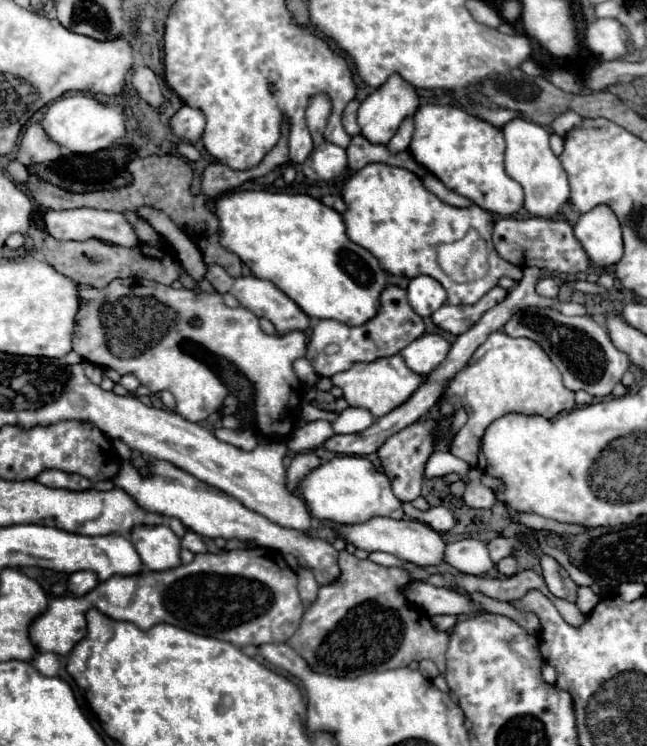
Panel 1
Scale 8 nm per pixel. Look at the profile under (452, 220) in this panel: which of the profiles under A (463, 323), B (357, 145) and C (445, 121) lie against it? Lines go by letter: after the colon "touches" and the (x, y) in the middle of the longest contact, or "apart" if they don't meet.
A: touches (475, 302)
B: touches (391, 165)
C: touches (483, 208)

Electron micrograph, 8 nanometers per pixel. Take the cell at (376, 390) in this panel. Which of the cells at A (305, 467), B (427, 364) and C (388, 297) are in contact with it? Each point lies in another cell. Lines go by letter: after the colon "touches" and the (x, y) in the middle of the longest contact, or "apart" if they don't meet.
A: apart
B: touches (410, 368)
C: touches (364, 362)

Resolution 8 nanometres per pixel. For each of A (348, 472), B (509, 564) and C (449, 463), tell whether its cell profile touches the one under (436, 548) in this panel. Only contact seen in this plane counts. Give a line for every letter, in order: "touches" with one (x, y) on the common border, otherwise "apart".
A: touches (370, 518)
B: apart
C: apart

